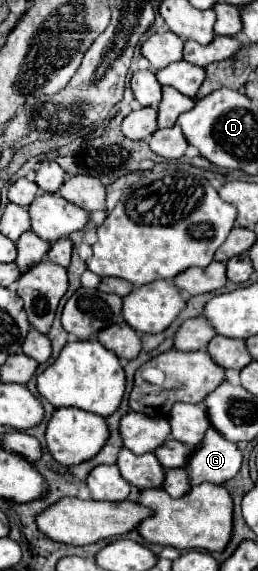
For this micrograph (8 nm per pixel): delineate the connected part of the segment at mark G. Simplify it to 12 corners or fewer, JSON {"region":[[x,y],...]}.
{"region":[[210,427],[184,469],[190,485],[222,485],[242,451]]}

